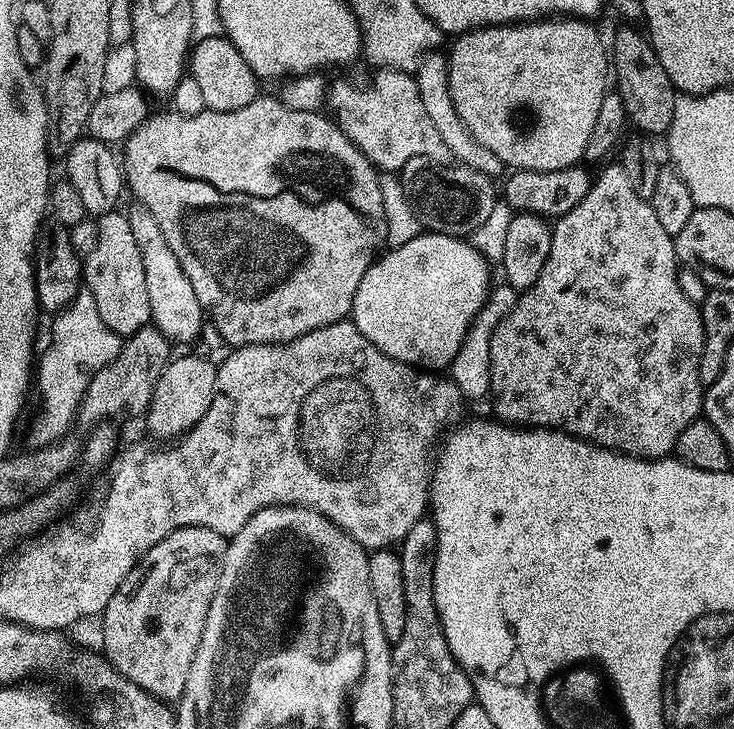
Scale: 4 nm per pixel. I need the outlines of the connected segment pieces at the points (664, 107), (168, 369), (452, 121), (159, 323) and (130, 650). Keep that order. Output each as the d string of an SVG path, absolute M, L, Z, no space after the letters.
M624 26L628 28L620 28L613 34L612 40L610 36L610 68L614 73L614 80L618 85L618 91L622 102L626 106L626 114L629 121L633 125L637 124L641 133L647 134L649 137L663 137L668 131L672 119L674 118L674 106L676 105L677 91L670 82L670 78L666 74L666 70L662 70L662 62L658 62L658 54L652 49L652 42L648 39L643 31L635 32L635 27Z
M178 356L169 359L168 365L164 367L154 386L152 401L148 403L146 421L148 420L148 432L152 436L172 436L168 438L183 436L200 421L202 414L206 414L206 410L210 410L210 402L214 398L217 365L211 364L204 356Z
M440 50L429 52L423 60L415 65L414 75L418 94L422 94L422 106L426 106L426 114L429 116L430 122L434 122L434 126L440 137L446 142L446 146L450 146L453 161L470 170L478 170L478 174L486 174L493 178L503 177L506 166L502 162L502 158L498 158L498 154L494 154L494 150L482 146L482 142L478 142L478 138L474 138L474 134L470 134L466 122L462 122L462 118L454 106L448 77L447 55Z
M139 202L133 203L132 209L127 209L126 215L130 222L130 234L134 234L134 242L138 242L138 254L142 254L142 270L146 270L146 290L150 294L150 310L152 324L169 341L192 340L200 332L200 327L206 324L204 307L198 302L198 294L194 294L194 286L190 286L190 278L182 270L178 258L170 250L162 230Z
M183 528L174 530L158 546L154 546L140 559L139 564L118 586L114 598L104 608L104 648L103 655L112 667L118 669L125 678L134 682L144 692L165 702L179 701L186 690L186 677L190 674L190 662L198 642L202 642L202 630L214 590L220 577L220 562L224 558L225 537L214 530L205 528Z

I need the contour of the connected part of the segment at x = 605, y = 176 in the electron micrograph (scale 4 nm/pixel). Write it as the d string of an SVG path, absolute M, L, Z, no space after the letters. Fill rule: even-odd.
M618 162L605 163L600 176L595 177L592 188L564 216L555 221L550 242L550 254L542 266L542 274L538 274L538 282L534 286L523 289L519 293L512 312L506 314L494 330L490 340L490 400L496 403L495 419L509 426L527 426L530 428L557 428L576 436L579 440L589 440L591 444L601 444L614 452L622 452L626 456L641 456L644 460L663 460L675 449L678 438L690 422L701 415L704 407L705 385L698 378L698 366L704 353L704 327L698 305L690 302L686 294L682 294L682 286L678 286L678 261L676 258L676 241L674 236L666 232L658 222L649 201L634 194L634 186L626 170Z

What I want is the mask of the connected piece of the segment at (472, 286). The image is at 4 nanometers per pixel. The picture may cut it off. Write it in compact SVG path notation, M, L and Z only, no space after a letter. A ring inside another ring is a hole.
M421 231L405 245L389 247L368 267L366 274L362 274L358 294L354 294L350 319L366 339L382 350L382 354L398 362L421 370L451 369L472 319L488 300L488 268L490 261L467 239L441 232Z

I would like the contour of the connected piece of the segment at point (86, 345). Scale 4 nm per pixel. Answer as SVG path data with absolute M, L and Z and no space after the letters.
M87 290L80 291L70 306L55 313L53 320L52 341L41 356L39 353L34 368L34 384L40 387L40 409L28 428L29 449L55 444L73 431L76 413L94 374L112 361L122 343L122 337L102 322L102 314L94 306L94 294Z

